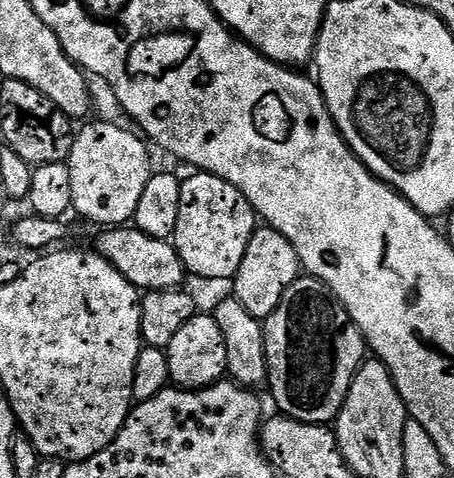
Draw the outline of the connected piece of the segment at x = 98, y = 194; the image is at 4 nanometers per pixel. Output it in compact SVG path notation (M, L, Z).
M93 122L90 126L83 127L78 134L76 131L69 146L67 161L71 172L73 210L76 213L81 213L89 222L98 222L98 227L101 228L132 223L135 208L139 208L139 196L143 196L143 188L147 188L147 180L151 173L151 167L149 167L150 147L132 129L129 130L124 130L123 127L116 126L113 122Z

